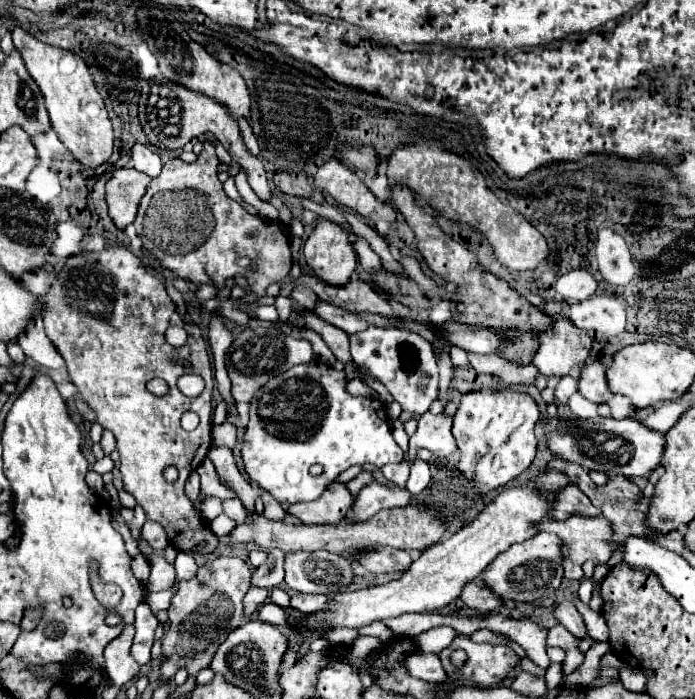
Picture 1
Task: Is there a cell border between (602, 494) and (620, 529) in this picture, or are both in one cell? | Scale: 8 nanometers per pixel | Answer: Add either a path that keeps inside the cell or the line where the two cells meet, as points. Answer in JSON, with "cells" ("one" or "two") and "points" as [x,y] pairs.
{"cells":"one","points":[[614,515]]}

